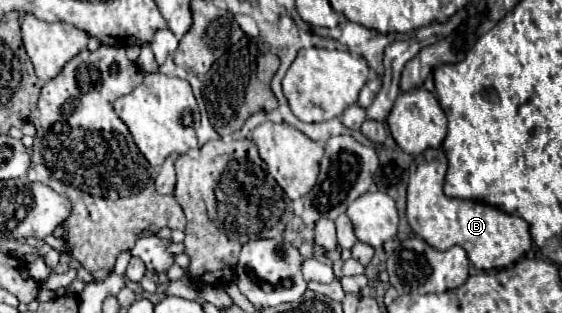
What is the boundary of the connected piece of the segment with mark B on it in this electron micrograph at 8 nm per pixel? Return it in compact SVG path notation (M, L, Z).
M441 148L425 150L423 154L415 156L411 164L411 178L407 188L407 220L417 236L421 236L429 246L437 250L461 246L467 252L473 266L481 270L505 268L531 250L533 240L529 224L523 218L511 216L491 204L445 196L445 174L447 158Z

